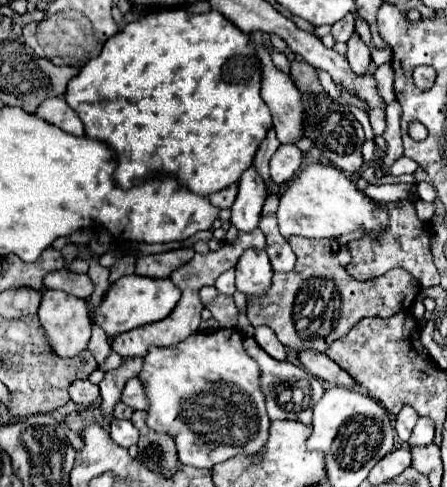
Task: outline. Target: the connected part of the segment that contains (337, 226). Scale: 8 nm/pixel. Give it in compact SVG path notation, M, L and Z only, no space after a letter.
M323 162L307 164L305 170L301 170L299 176L289 182L281 194L277 220L285 238L339 238L341 234L357 230L361 224L365 226L365 232L373 232L377 236L387 226L387 214L375 208L375 202L361 194L355 184L343 176L343 172L339 172L339 168Z

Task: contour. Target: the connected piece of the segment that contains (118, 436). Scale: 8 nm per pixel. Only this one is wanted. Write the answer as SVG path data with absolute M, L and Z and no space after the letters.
M113 420L109 434L111 434L111 440L123 448L137 444L137 438L139 438L137 428L129 420Z

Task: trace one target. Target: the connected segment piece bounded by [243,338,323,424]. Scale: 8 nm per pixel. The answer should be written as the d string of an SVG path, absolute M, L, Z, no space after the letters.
M245 338L243 346L245 346L245 352L261 368L259 382L261 382L261 388L263 388L263 394L265 394L265 404L267 404L269 418L271 420L297 420L297 422L303 422L303 424L311 424L313 406L323 396L321 380L317 380L315 376L305 372L301 366L295 366L295 364L291 364L287 360L279 362L279 360L271 358L265 350L259 348L259 344L253 338Z

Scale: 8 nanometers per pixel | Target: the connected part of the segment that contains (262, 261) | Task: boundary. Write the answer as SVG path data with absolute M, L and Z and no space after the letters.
M245 250L237 262L237 290L251 296L261 296L271 284L271 264L265 250Z

